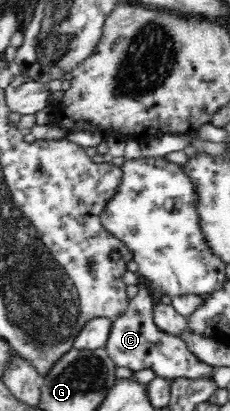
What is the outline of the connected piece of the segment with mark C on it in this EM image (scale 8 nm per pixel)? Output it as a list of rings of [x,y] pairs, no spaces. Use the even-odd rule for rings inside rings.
[[[139,280],[137,283],[137,296],[128,303],[128,309],[117,318],[112,318],[109,336],[105,342],[105,351],[115,366],[129,368],[133,372],[138,370],[151,370],[155,376],[164,379],[171,378],[212,378],[214,368],[197,359],[187,348],[185,341],[177,335],[161,330],[154,321],[154,304],[158,301],[148,282]]]

